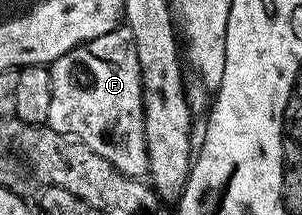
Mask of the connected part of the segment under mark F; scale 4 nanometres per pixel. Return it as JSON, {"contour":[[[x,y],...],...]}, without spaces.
{"contour":[[[121,25],[116,31],[105,33],[105,37],[97,37],[93,41],[77,45],[69,53],[57,57],[54,63],[50,64],[49,70],[51,72],[51,84],[53,85],[53,97],[49,100],[49,117],[46,126],[52,127],[54,131],[62,135],[77,137],[79,142],[89,149],[93,149],[93,153],[97,153],[109,160],[123,175],[128,175],[134,179],[143,179],[149,171],[147,166],[147,142],[145,141],[145,113],[143,112],[143,70],[139,68],[137,49],[130,29],[125,25]]]}

